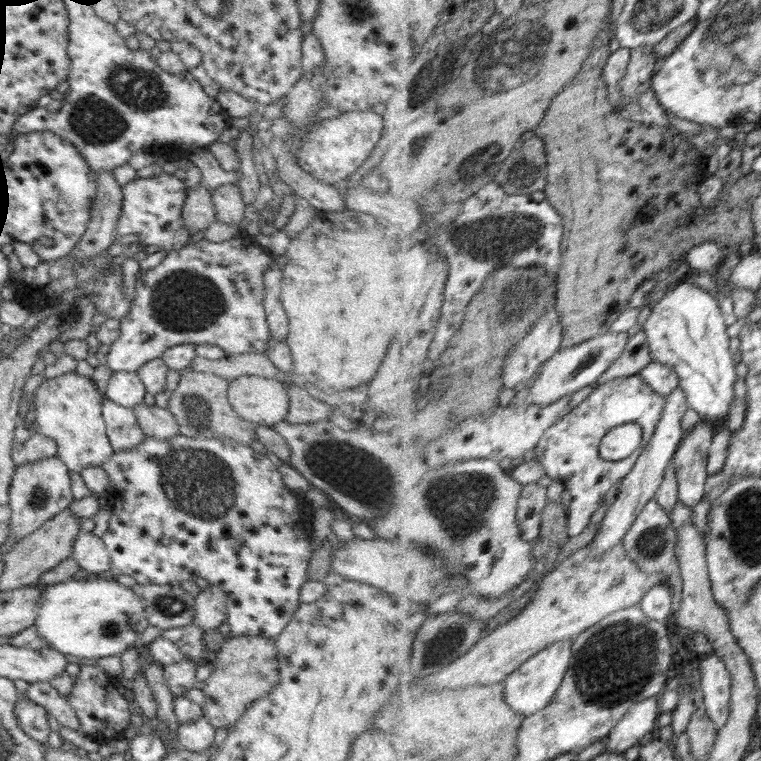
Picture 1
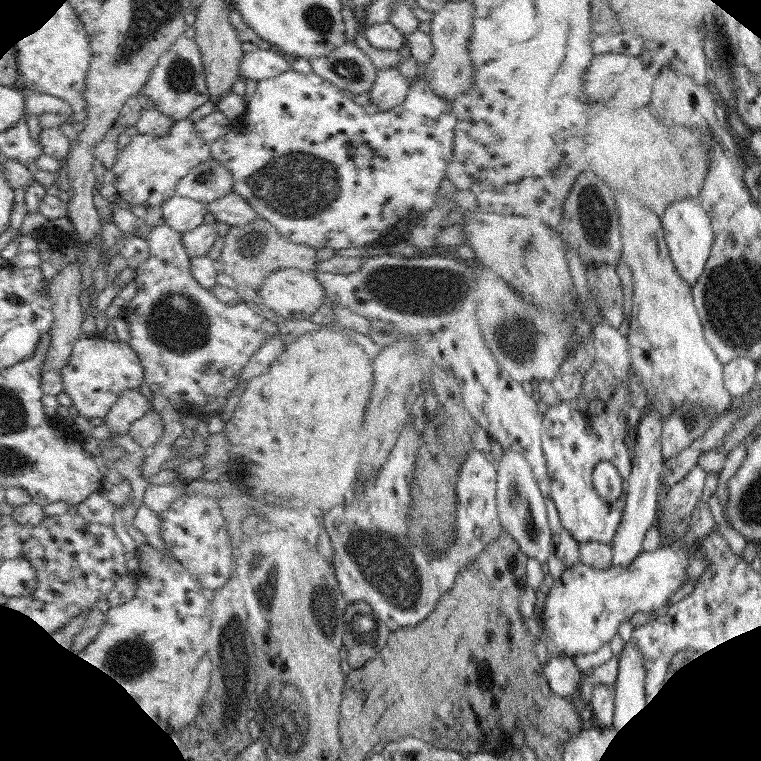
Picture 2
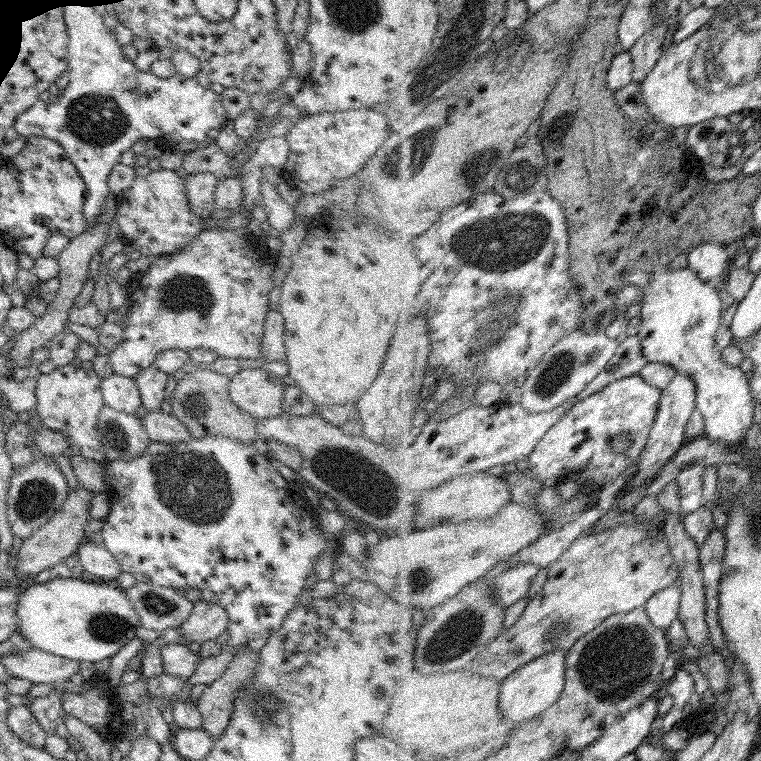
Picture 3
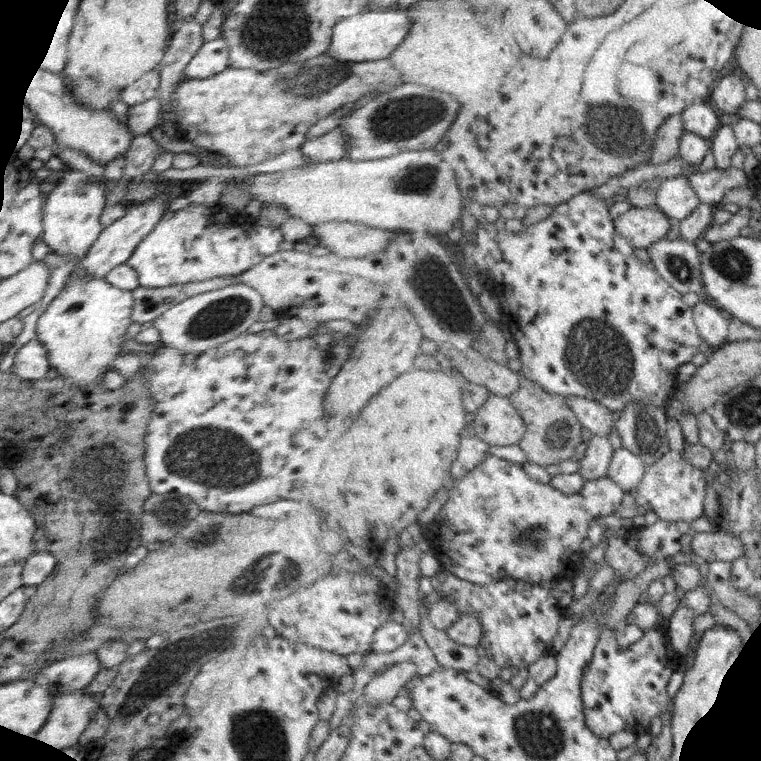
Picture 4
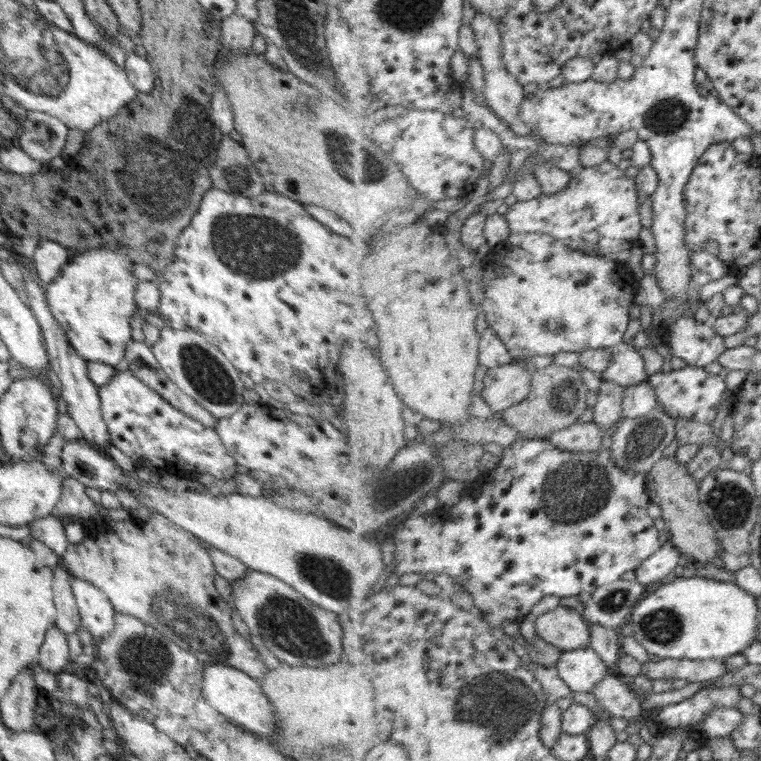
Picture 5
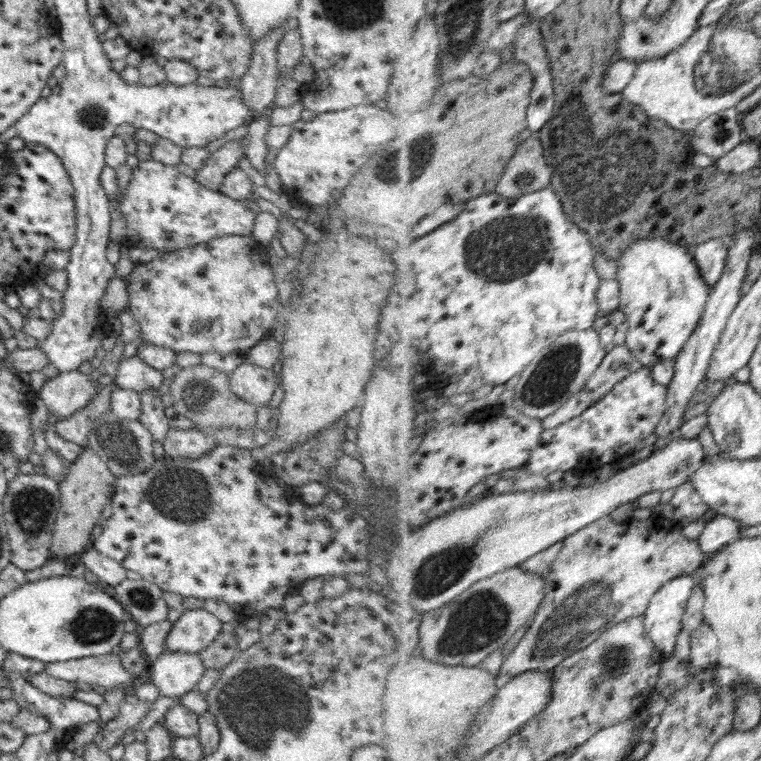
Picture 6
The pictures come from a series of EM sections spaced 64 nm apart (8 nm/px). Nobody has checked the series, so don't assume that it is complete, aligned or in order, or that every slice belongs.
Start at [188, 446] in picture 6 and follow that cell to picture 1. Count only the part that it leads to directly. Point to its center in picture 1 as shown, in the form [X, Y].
[157, 422]

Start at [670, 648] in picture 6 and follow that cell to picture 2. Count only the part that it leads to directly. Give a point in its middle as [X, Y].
[740, 377]

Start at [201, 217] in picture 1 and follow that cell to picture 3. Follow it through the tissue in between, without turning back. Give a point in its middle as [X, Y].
[200, 188]

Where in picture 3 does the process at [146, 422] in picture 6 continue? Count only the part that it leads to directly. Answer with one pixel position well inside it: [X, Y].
[152, 381]

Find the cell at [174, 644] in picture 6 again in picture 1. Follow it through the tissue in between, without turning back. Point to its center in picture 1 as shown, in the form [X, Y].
[210, 608]

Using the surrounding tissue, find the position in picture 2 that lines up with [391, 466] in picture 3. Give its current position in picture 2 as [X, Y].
[440, 320]

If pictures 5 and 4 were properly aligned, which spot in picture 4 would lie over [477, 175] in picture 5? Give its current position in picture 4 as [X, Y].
[389, 608]

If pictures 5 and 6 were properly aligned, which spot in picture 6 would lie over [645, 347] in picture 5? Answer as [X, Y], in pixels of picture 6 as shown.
[115, 347]

